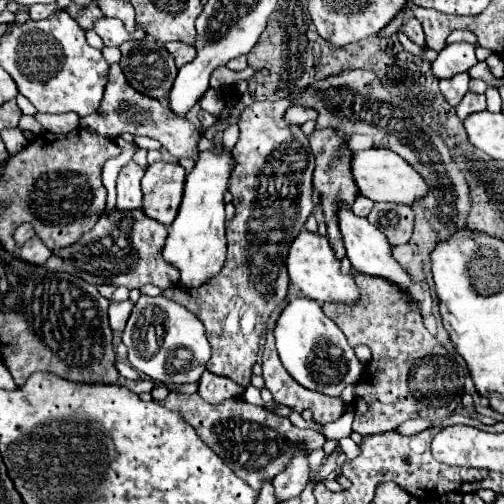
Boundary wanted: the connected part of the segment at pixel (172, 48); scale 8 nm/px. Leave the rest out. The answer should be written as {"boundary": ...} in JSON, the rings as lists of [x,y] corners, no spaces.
{"boundary":[[[172,41],[172,43],[166,43],[166,49],[172,53],[172,57],[176,59],[176,65],[186,65],[188,61],[192,61],[192,57],[196,57],[196,49],[190,47],[190,45],[184,45],[184,43],[178,43],[178,41]]]}

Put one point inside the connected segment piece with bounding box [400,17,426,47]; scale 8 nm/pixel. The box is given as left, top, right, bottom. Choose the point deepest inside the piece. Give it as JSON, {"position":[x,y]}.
{"position":[412,29]}

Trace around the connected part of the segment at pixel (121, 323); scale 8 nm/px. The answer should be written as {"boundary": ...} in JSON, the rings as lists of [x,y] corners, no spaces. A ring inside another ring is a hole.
{"boundary":[[[122,301],[122,303],[110,303],[110,329],[112,331],[124,331],[126,327],[126,321],[130,317],[130,311],[132,311],[132,301]]]}

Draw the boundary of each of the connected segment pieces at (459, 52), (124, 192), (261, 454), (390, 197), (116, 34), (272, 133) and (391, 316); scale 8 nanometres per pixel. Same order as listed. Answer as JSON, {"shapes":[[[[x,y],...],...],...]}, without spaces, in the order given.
{"shapes":[[[[452,43],[440,51],[436,61],[432,63],[432,73],[438,79],[450,79],[452,75],[464,73],[478,63],[474,45],[470,43]]],[[[126,163],[118,173],[118,209],[140,209],[142,207],[142,191],[140,179],[146,169],[138,163]]],[[[170,391],[170,395],[160,401],[160,405],[180,411],[184,419],[196,429],[198,437],[252,489],[260,489],[264,481],[270,481],[288,465],[296,453],[294,443],[306,441],[308,449],[314,451],[320,449],[326,441],[314,429],[298,429],[290,423],[288,417],[272,415],[266,409],[248,405],[240,399],[228,399],[224,403],[210,405],[198,393],[186,395],[180,391]]],[[[368,149],[368,151],[356,151],[352,159],[352,173],[356,179],[356,185],[360,189],[360,195],[368,197],[370,201],[378,203],[396,203],[396,205],[412,205],[424,193],[428,193],[426,181],[420,177],[408,161],[404,161],[400,155],[388,151],[388,149]]],[[[102,17],[94,23],[94,31],[100,35],[106,47],[120,47],[124,41],[145,37],[144,29],[136,29],[133,33],[129,33],[120,19],[108,19],[108,17]]],[[[292,99],[272,103],[256,101],[240,113],[240,139],[232,149],[236,169],[232,171],[228,187],[234,197],[232,203],[236,207],[236,215],[226,223],[228,257],[220,275],[192,291],[178,287],[162,291],[164,297],[182,303],[204,323],[206,337],[212,347],[212,359],[206,369],[214,375],[228,377],[242,387],[250,385],[266,321],[288,293],[288,245],[292,245],[296,233],[302,231],[314,207],[314,157],[308,137],[298,125],[288,125],[284,121],[284,113],[292,103]]],[[[358,275],[356,285],[362,299],[356,305],[322,305],[346,335],[350,345],[368,345],[372,351],[370,363],[354,389],[354,425],[360,435],[382,433],[396,429],[408,419],[426,417],[434,389],[462,389],[464,369],[450,353],[428,333],[420,311],[394,285],[380,277]]]]}

